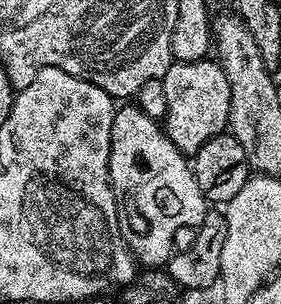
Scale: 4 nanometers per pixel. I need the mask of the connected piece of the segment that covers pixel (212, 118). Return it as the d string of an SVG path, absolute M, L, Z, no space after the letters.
M174 61L167 69L163 82L168 103L168 111L163 118L165 134L183 154L192 157L212 135L220 135L228 128L229 110L231 109L231 85L227 85L227 77L223 73L221 64L216 61L199 63L178 63Z

